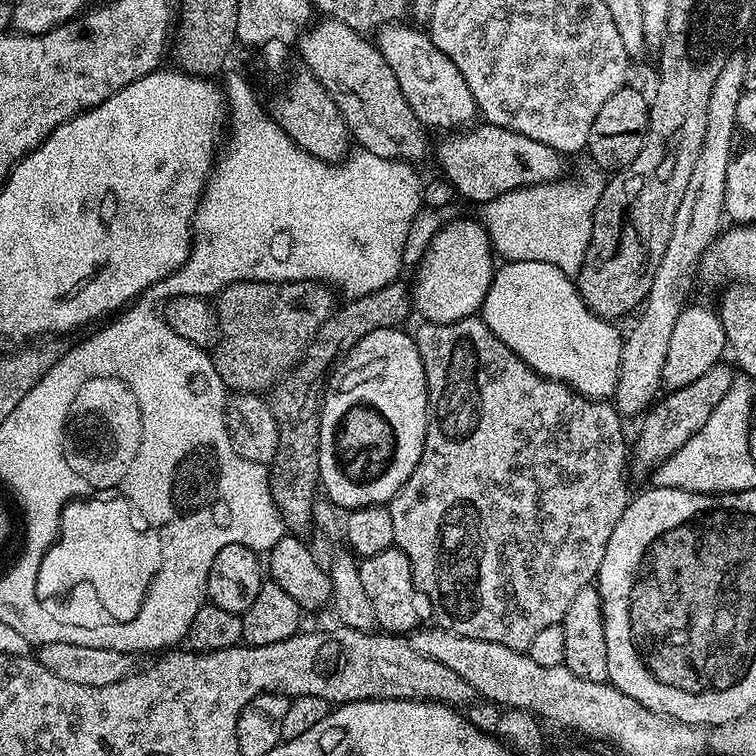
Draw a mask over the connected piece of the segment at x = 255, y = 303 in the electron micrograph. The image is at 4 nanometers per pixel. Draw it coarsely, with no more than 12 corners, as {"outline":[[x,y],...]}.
{"outline":[[315,280],[218,294],[210,355],[225,389],[257,394],[303,361],[334,315]]}

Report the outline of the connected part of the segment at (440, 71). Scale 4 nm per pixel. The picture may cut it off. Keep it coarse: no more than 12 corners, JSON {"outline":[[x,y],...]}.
{"outline":[[385,24],[374,43],[410,110],[460,130],[478,109],[427,31]]}

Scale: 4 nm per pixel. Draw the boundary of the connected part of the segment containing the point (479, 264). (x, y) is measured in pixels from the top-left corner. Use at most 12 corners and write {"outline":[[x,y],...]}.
{"outline":[[483,223],[443,225],[410,304],[429,324],[475,316],[494,275]]}

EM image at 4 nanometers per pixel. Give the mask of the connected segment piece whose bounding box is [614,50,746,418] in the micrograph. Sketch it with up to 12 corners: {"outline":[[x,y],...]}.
{"outline":[[729,51],[658,274],[623,337],[614,407],[647,413],[700,257],[725,223],[746,90]]}

